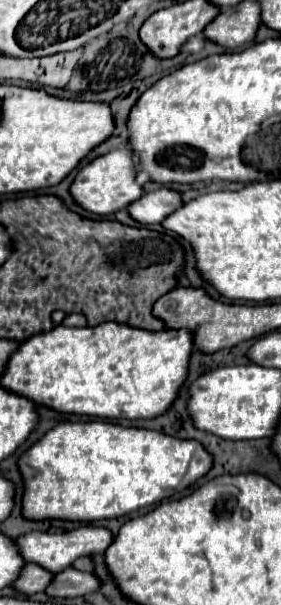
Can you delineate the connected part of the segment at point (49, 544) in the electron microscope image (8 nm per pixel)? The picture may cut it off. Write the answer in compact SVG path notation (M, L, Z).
M82 526L78 530L72 532L64 532L64 534L48 534L48 532L30 532L30 534L22 534L16 538L16 546L20 556L26 562L34 562L38 566L42 566L44 570L56 574L62 572L64 568L68 568L76 558L80 556L90 556L90 554L102 554L112 542L112 534L106 528L98 528L98 526Z

